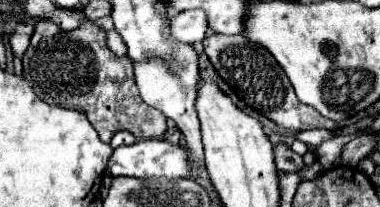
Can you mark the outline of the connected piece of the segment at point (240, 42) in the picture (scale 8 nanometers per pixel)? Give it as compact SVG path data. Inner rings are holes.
M211 33L207 39L203 39L203 49L205 49L211 65L219 73L219 77L235 91L235 95L241 97L245 101L245 105L249 105L253 111L265 115L279 127L291 129L291 131L305 131L305 129L319 127L319 129L331 131L331 133L337 133L341 129L335 121L325 119L321 113L303 105L297 99L285 71L263 45L247 39L245 35Z

